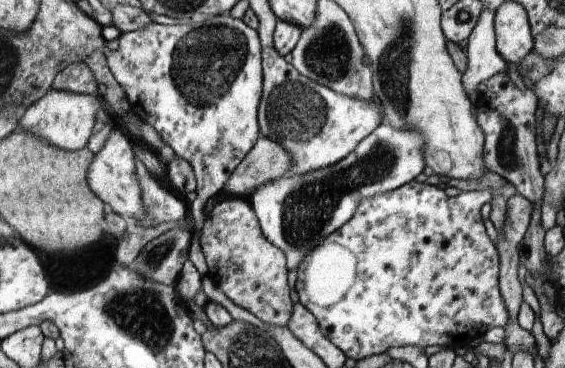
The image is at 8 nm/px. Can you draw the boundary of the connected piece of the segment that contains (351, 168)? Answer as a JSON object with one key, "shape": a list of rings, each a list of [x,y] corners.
{"shape":[[[382,123],[370,136],[366,136],[359,143],[354,152],[349,153],[338,163],[305,174],[288,174],[279,180],[259,185],[247,200],[259,218],[259,224],[267,240],[285,253],[289,268],[296,269],[309,251],[316,249],[325,237],[330,236],[332,232],[342,228],[352,219],[360,200],[399,188],[415,180],[426,165],[424,141],[420,130],[395,128],[388,123]]]}

